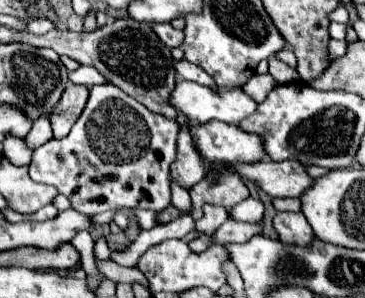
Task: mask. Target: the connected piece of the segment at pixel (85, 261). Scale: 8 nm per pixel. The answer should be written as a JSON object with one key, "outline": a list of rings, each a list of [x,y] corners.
{"outline":[[[80,231],[73,237],[71,243],[80,253],[81,265],[83,265],[83,269],[85,269],[85,273],[89,273],[89,275],[93,275],[93,273],[95,273],[95,275],[97,275],[97,273],[99,273],[99,269],[95,267],[93,252],[95,242],[93,241],[89,231]]]}

